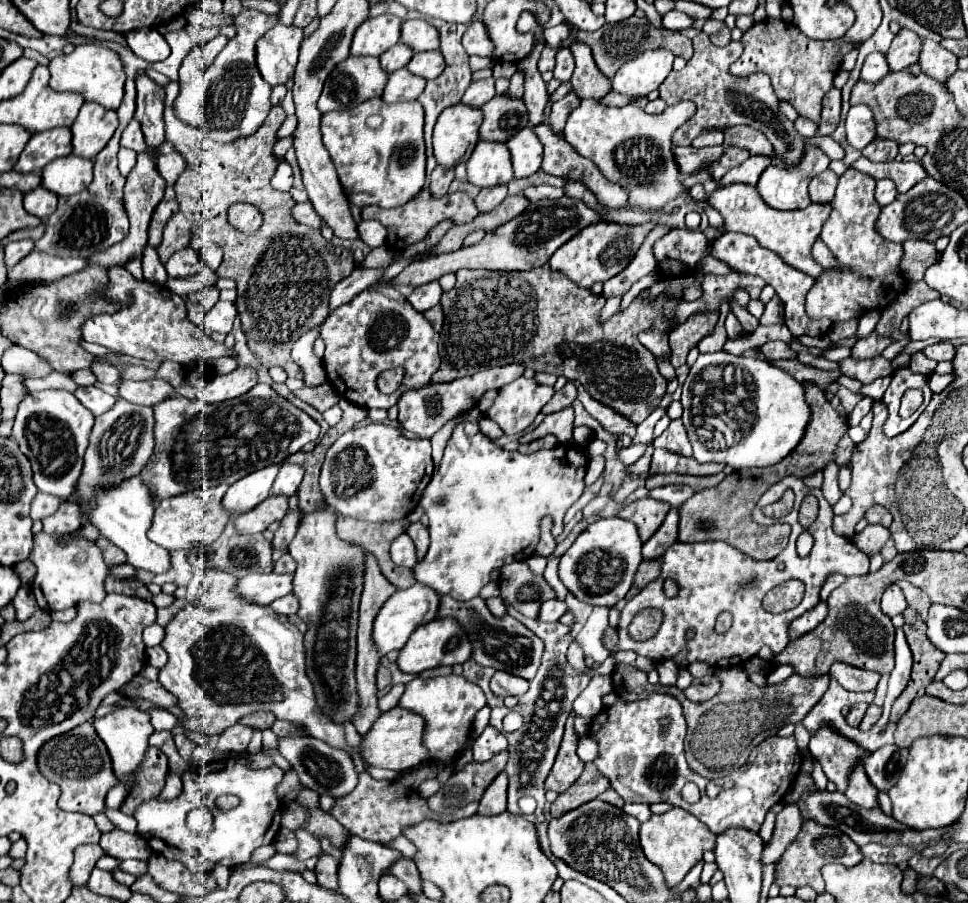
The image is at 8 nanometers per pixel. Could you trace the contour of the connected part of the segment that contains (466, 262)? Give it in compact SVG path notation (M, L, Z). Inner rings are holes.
M567 195L555 201L545 199L539 203L531 203L521 215L513 217L513 221L499 225L493 233L487 233L479 243L471 247L461 247L459 251L437 255L437 257L427 257L423 261L413 261L401 271L395 283L419 287L419 285L439 279L445 273L455 273L463 267L465 269L489 269L489 271L529 271L533 267L545 265L549 257L563 243L567 243L583 227L597 223L599 219L601 217L593 209L589 209L581 199L571 199Z

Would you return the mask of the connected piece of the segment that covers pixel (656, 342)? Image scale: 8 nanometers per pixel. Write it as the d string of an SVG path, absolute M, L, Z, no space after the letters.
M646 330L638 335L640 343L649 349L656 358L666 358L670 361L671 350L668 334L657 330Z

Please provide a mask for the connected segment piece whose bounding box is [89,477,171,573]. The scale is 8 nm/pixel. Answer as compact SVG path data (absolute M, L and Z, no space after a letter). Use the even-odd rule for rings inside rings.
M133 477L117 487L99 491L95 503L95 509L89 511L91 523L101 531L103 537L107 537L111 543L115 543L119 549L127 553L127 559L133 567L141 567L153 573L165 573L169 569L169 553L147 539L147 529L155 513L155 501L149 487L141 481L141 477Z

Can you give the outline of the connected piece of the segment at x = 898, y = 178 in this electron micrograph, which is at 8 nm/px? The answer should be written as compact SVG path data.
M859 157L851 167L859 173L865 173L873 179L891 179L897 185L899 193L907 193L915 183L925 179L925 169L919 161L889 161L889 163L873 163L865 157Z

